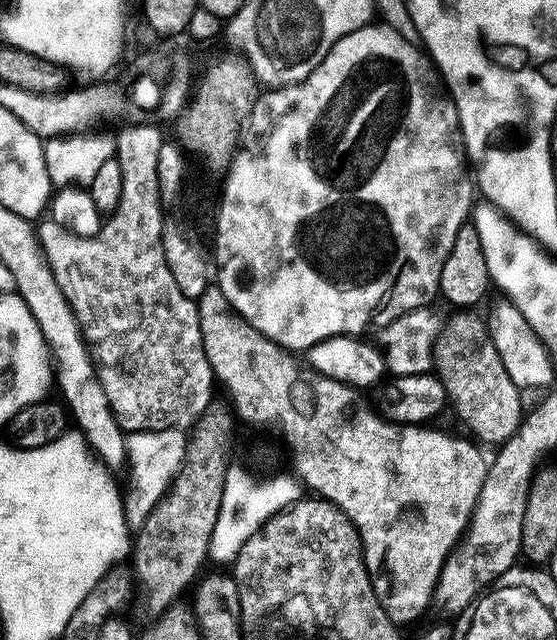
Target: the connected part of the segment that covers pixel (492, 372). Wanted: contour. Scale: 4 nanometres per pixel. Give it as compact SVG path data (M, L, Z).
M473 312L454 314L457 315L442 327L435 350L435 373L445 386L452 409L453 406L457 409L458 416L470 430L468 433L478 443L490 442L493 448L497 448L521 427L523 394L511 376L507 376L507 368L503 368L503 360L499 360L488 325L482 319L480 322Z

